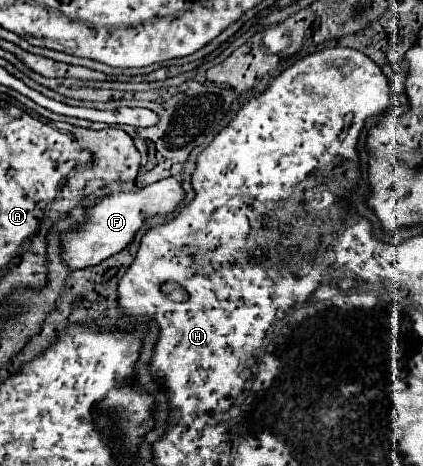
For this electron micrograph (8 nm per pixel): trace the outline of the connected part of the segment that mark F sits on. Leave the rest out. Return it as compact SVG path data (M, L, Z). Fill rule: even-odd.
M176 176L160 180L142 190L136 190L136 192L110 194L108 198L94 204L94 208L90 210L88 224L84 224L78 232L68 232L66 236L62 236L64 260L68 262L68 266L72 266L72 270L100 264L102 260L110 258L112 254L124 250L134 240L134 236L138 234L138 230L142 228L142 224L148 216L174 212L182 204L184 196L186 196L186 192L182 188L182 182Z

